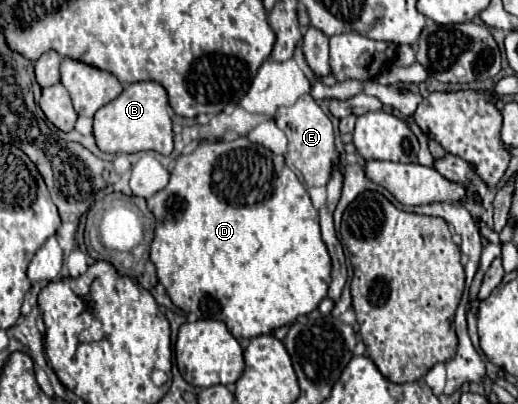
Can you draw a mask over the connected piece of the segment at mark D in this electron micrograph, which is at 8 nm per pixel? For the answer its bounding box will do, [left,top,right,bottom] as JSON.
[147,136,331,340]

